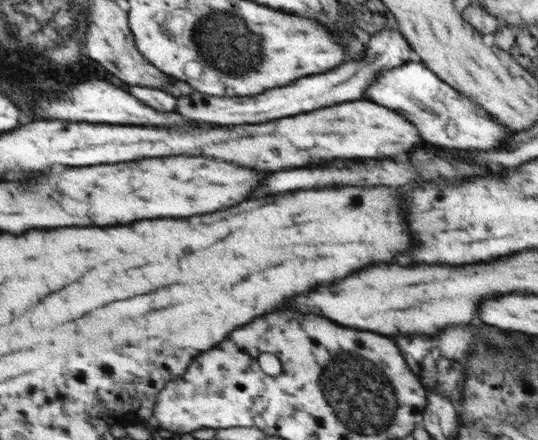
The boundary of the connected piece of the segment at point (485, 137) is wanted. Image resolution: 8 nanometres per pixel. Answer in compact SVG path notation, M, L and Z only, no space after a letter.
M409 61L402 66L392 68L390 72L382 72L376 82L366 92L372 102L380 102L380 106L392 106L392 110L400 110L400 114L408 114L424 140L456 150L496 150L512 133L508 127L500 125L496 119L484 112L476 101L461 95L455 88L448 86L434 72L419 61Z

